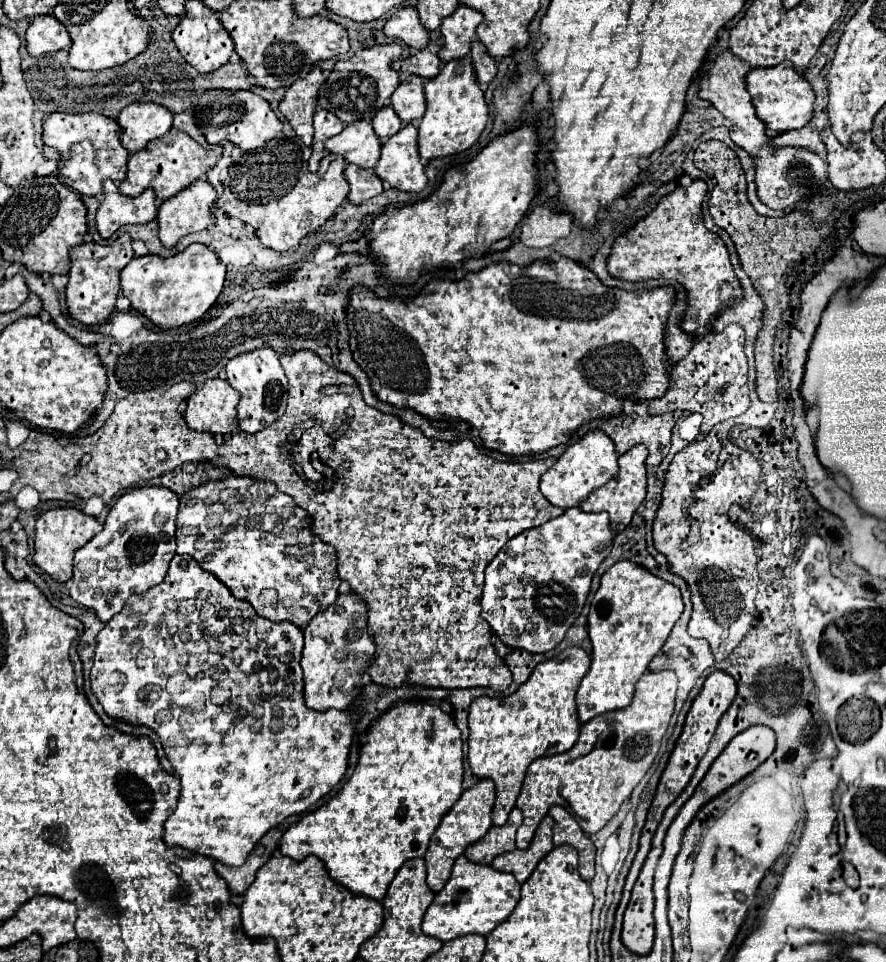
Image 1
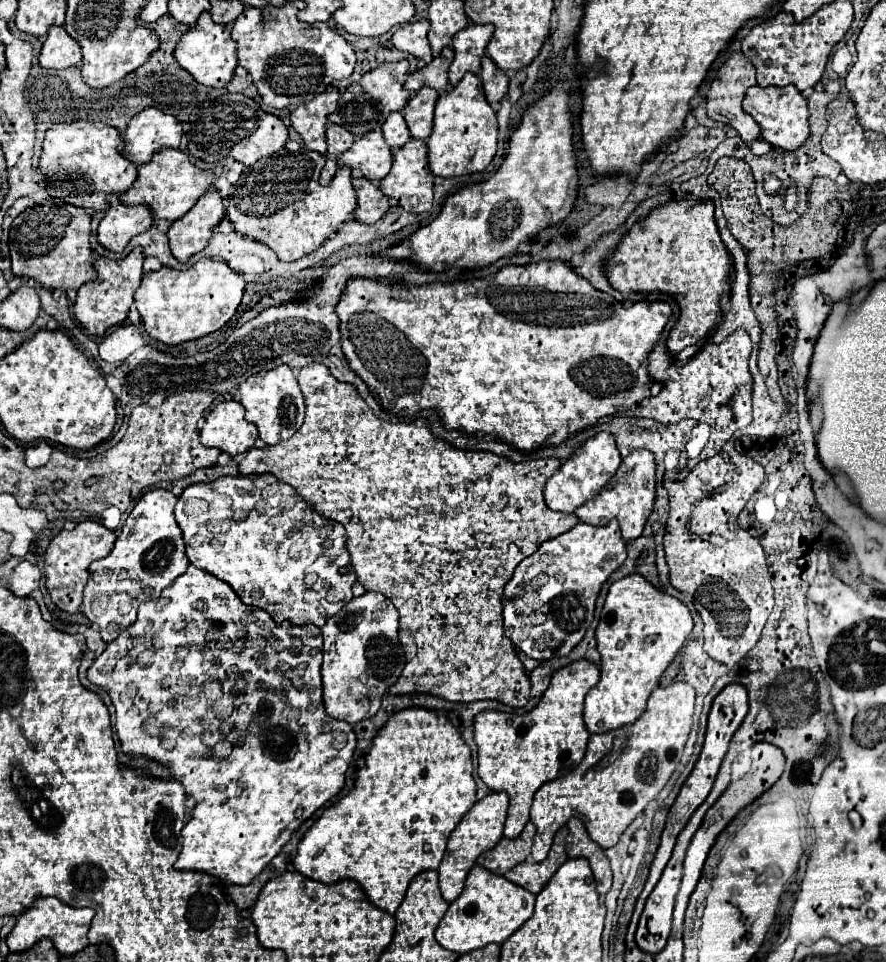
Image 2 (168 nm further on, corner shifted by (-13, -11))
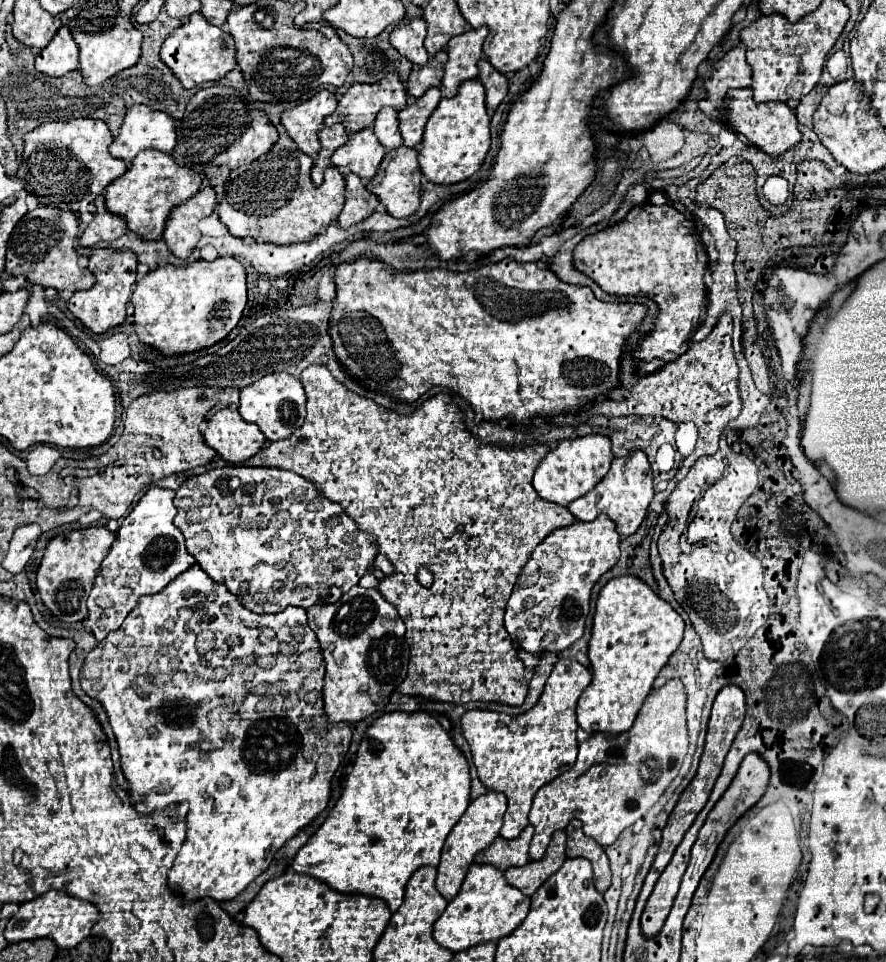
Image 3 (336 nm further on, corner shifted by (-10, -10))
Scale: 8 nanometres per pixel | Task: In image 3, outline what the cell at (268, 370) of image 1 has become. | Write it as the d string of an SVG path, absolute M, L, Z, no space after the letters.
M273 372L251 386L241 388L239 414L245 422L255 422L269 442L289 438L293 430L297 430L305 420L305 392L297 378L287 372Z

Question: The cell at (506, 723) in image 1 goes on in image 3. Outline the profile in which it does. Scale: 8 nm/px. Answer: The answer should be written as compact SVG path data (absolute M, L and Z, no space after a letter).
M561 658L555 664L539 702L529 712L515 718L515 730L505 720L499 720L499 712L491 710L469 710L461 718L463 734L471 746L479 780L487 790L499 790L509 800L509 808L505 812L501 828L503 838L511 840L521 834L521 830L529 824L527 814L537 790L575 764L579 746L575 738L579 728L575 706L591 680L593 676L589 668L585 668L577 660Z

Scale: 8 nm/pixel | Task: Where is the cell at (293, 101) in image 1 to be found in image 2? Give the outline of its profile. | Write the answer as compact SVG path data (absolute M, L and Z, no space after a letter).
M328 87L322 95L316 95L310 103L296 107L290 113L292 127L302 135L306 149L324 153L326 151L326 119L338 107L338 89Z

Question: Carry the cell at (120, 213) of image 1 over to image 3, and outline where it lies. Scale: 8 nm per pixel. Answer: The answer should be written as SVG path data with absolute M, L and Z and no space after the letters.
M103 196L95 198L95 206L97 206L95 218L79 238L81 246L95 246L99 242L113 242L113 240L121 238L123 234L127 234L125 218L117 216L117 214L111 214L105 208L105 198Z

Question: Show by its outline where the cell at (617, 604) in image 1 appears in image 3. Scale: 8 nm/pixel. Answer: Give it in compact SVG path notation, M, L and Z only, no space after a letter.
M619 576L609 580L597 600L593 632L589 640L589 660L593 682L577 702L579 726L593 732L621 734L629 730L651 692L653 680L667 664L673 650L683 640L685 620L669 602L659 598L643 580Z

